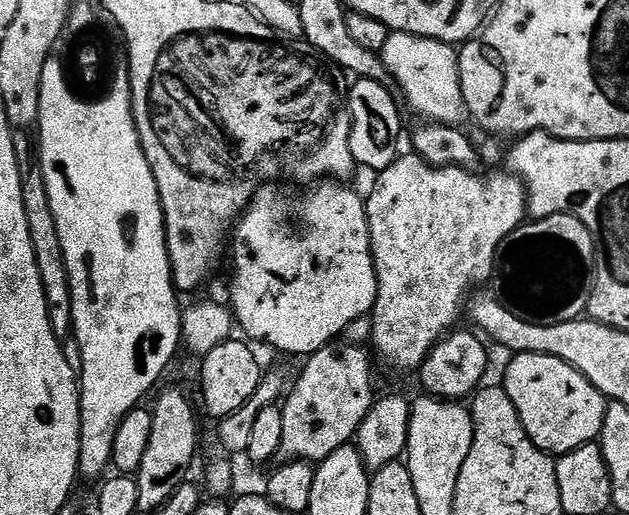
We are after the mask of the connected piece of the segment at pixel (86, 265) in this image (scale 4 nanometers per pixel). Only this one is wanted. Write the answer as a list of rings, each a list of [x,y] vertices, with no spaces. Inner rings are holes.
[[[45,63],[45,71],[41,75],[41,111],[37,126],[37,160],[43,170],[45,191],[49,191],[49,207],[53,211],[53,220],[57,223],[57,235],[61,235],[61,251],[65,251],[67,274],[71,284],[73,299],[73,340],[81,347],[81,363],[83,364],[79,379],[79,414],[81,415],[81,431],[79,432],[79,477],[102,478],[108,472],[113,455],[113,439],[117,437],[117,427],[121,419],[129,415],[129,411],[140,408],[143,396],[163,377],[163,372],[171,365],[175,352],[181,349],[181,304],[177,296],[175,280],[171,278],[171,260],[167,254],[167,228],[163,222],[163,208],[157,191],[157,183],[153,171],[149,167],[149,159],[139,143],[139,132],[135,126],[135,112],[131,106],[131,74],[126,68],[114,70],[119,77],[119,85],[106,90],[100,101],[82,101],[69,87],[59,81],[59,65]]]

